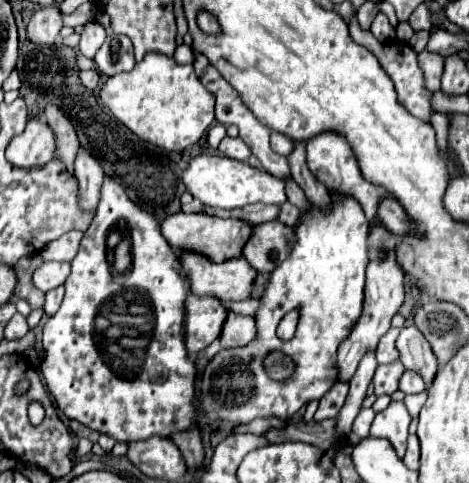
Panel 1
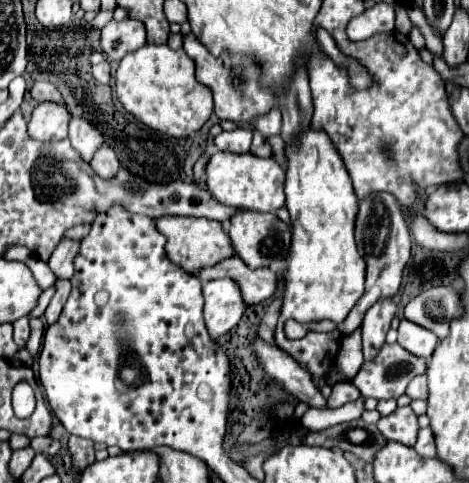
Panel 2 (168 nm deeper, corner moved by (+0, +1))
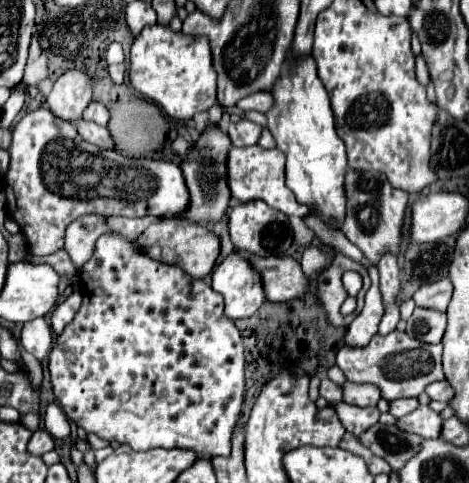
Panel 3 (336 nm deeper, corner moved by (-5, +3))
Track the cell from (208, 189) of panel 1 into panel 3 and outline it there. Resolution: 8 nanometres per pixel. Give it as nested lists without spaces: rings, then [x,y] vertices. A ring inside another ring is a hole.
[[[251,145],[251,147],[243,147],[243,149],[231,147],[227,153],[227,185],[231,189],[233,199],[237,199],[241,203],[261,199],[269,207],[273,207],[285,215],[305,217],[311,213],[305,205],[297,203],[295,195],[285,185],[285,155],[281,155],[279,149],[263,149],[259,145]]]

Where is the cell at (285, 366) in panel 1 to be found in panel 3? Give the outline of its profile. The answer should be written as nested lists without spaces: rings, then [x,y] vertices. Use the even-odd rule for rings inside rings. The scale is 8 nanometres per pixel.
[[[341,401],[341,403],[335,403],[333,409],[339,421],[343,423],[343,427],[353,435],[359,435],[359,431],[365,431],[365,427],[371,427],[379,419],[377,407],[355,407]]]

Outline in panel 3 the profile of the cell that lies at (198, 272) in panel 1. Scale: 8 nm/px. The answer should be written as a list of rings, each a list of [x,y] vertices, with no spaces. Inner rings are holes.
[[[247,255],[247,259],[261,275],[267,301],[289,301],[305,293],[307,277],[293,257],[261,259],[257,255]]]

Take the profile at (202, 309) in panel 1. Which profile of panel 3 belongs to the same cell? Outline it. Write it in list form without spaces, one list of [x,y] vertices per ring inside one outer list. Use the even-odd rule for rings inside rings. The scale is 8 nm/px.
[[[237,253],[229,255],[213,269],[213,289],[221,291],[225,299],[225,315],[231,321],[251,317],[265,301],[257,271]]]

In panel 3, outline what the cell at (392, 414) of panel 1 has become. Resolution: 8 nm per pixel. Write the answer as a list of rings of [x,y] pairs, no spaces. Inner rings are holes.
[[[417,407],[415,411],[397,419],[397,427],[407,433],[415,433],[419,437],[437,439],[441,431],[441,417],[439,413],[431,411],[429,407]]]

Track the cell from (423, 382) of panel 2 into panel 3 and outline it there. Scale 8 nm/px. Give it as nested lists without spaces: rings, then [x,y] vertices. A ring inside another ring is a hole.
[[[445,381],[429,383],[425,387],[425,393],[435,401],[449,401],[449,395],[453,395],[453,391],[449,391],[449,383],[445,383]]]

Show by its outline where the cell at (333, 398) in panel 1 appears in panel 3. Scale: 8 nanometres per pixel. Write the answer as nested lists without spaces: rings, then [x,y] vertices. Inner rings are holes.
[[[345,383],[343,385],[343,401],[349,405],[359,405],[359,407],[367,407],[367,405],[377,405],[377,401],[381,399],[381,393],[377,391],[377,387],[363,383]]]

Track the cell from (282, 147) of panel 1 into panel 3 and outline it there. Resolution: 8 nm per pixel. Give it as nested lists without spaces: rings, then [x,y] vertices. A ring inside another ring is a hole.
[[[261,91],[261,93],[253,93],[251,97],[245,97],[237,103],[239,109],[243,111],[259,111],[259,113],[265,113],[269,111],[269,107],[273,107],[273,95],[267,93],[267,91]]]

